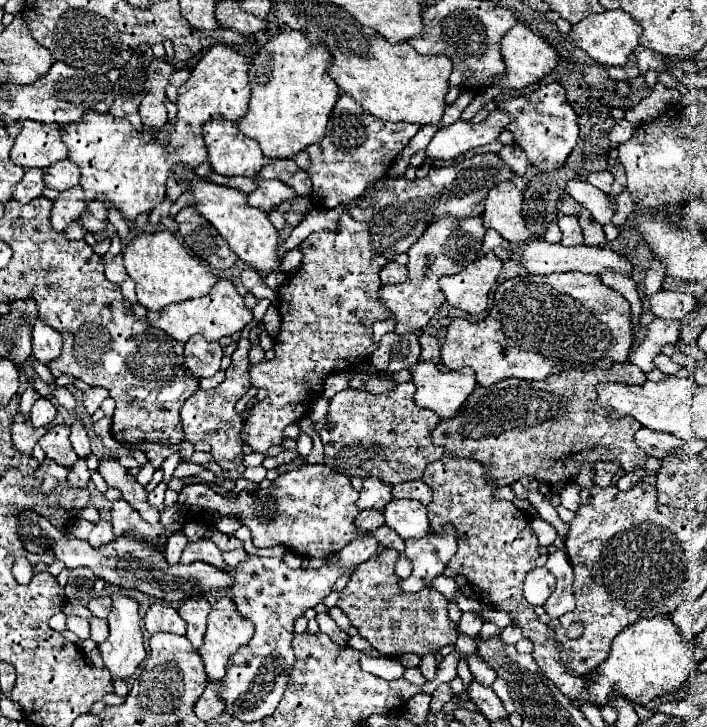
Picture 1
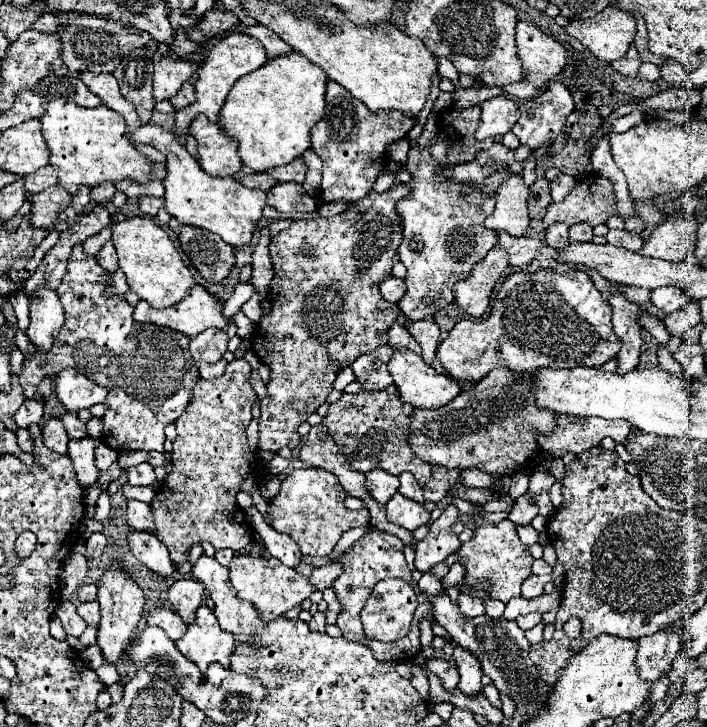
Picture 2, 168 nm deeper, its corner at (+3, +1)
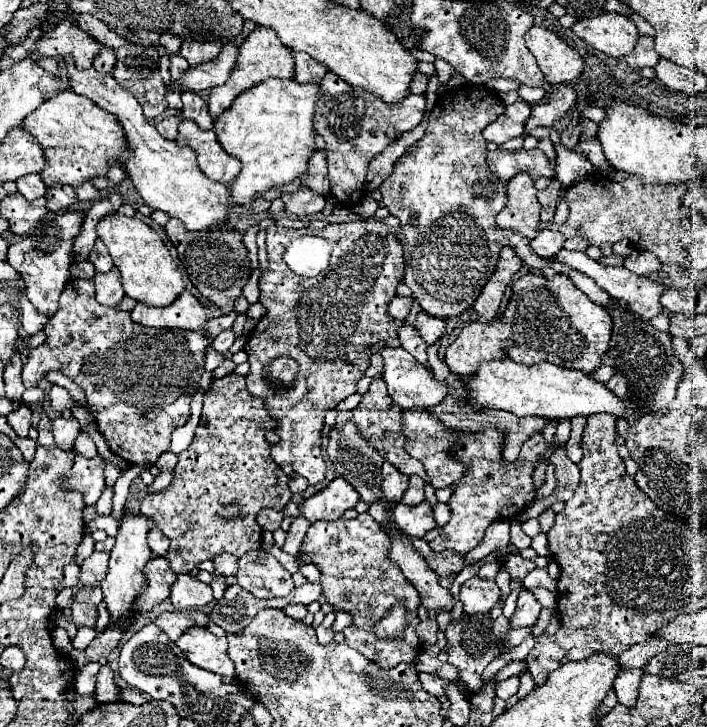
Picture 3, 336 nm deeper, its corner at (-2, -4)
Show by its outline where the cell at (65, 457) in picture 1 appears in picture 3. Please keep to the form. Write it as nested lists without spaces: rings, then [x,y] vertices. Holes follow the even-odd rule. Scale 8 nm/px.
[[[64,417],[54,419],[54,439],[60,449],[64,449],[64,451],[74,449],[74,441],[76,441],[78,433],[80,433],[80,423],[74,417],[72,419],[64,419]]]

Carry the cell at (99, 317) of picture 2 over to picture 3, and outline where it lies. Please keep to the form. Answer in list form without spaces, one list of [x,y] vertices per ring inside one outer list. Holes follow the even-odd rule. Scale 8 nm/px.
[[[72,279],[72,281],[66,283],[66,289],[62,291],[62,301],[60,301],[58,313],[48,321],[48,325],[46,325],[46,329],[44,329],[46,341],[44,341],[40,347],[28,351],[28,359],[24,361],[22,381],[24,381],[24,387],[34,387],[34,385],[44,377],[46,371],[52,371],[52,369],[62,371],[64,375],[68,375],[70,379],[74,379],[74,381],[84,389],[84,393],[86,393],[86,397],[88,397],[88,409],[92,411],[92,415],[94,415],[94,419],[96,419],[96,427],[98,427],[98,431],[104,435],[104,439],[108,441],[110,449],[112,449],[118,457],[122,457],[124,461],[128,461],[128,463],[132,463],[132,465],[154,465],[154,463],[158,461],[158,457],[170,449],[170,435],[172,435],[172,431],[174,431],[176,427],[182,427],[182,425],[188,421],[188,417],[190,417],[190,399],[192,399],[192,395],[196,393],[196,389],[200,387],[200,377],[202,377],[202,373],[204,373],[204,353],[206,353],[206,347],[210,345],[212,337],[220,335],[224,329],[230,329],[234,321],[236,321],[236,313],[228,313],[228,315],[222,315],[222,317],[218,317],[218,319],[206,321],[206,325],[204,325],[202,329],[198,329],[198,331],[156,329],[156,333],[148,333],[148,329],[146,329],[146,333],[144,333],[142,325],[130,321],[130,313],[128,313],[128,311],[118,311],[118,309],[114,309],[114,307],[104,307],[104,305],[100,305],[100,303],[94,299],[94,283],[92,283],[92,281]]]

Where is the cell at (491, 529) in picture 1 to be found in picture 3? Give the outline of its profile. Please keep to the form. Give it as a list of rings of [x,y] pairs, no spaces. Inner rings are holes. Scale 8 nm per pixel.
[[[510,555],[504,559],[504,567],[510,571],[512,579],[524,579],[536,565],[531,560],[523,559],[520,555]]]

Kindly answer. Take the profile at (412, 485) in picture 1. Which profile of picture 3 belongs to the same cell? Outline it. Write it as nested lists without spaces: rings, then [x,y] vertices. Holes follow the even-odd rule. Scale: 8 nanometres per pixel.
[[[410,475],[410,485],[406,489],[406,493],[402,495],[400,503],[404,505],[418,505],[424,501],[424,481],[418,475]]]

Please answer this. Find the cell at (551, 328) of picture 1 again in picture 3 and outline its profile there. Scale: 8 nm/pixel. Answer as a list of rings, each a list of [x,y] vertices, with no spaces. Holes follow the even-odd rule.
[[[522,275],[514,287],[512,287],[512,299],[506,307],[504,315],[496,321],[474,321],[466,323],[458,339],[446,349],[444,361],[448,369],[460,377],[468,377],[474,367],[478,367],[480,361],[492,361],[492,359],[514,359],[524,365],[536,365],[540,361],[552,361],[558,367],[566,369],[578,369],[582,373],[592,373],[604,359],[608,343],[610,343],[610,313],[588,299],[566,275],[554,275],[554,277],[542,277],[542,275]]]

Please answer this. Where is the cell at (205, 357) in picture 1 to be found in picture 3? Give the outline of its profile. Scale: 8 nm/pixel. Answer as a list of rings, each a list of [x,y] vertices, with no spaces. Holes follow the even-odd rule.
[[[228,329],[228,331],[220,333],[220,335],[218,335],[218,337],[212,341],[212,347],[214,347],[216,351],[224,353],[224,351],[228,351],[228,349],[230,349],[230,345],[234,343],[234,339],[236,339],[234,331],[232,331],[232,329]]]

